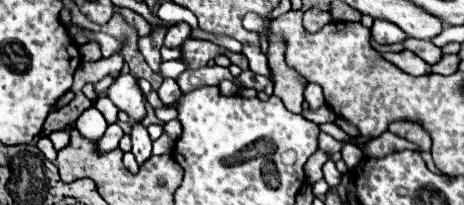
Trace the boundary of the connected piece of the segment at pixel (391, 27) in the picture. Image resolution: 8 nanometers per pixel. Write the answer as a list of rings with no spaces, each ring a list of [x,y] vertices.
[[[375,20],[371,34],[379,44],[401,44],[405,40],[405,32],[387,20]]]

